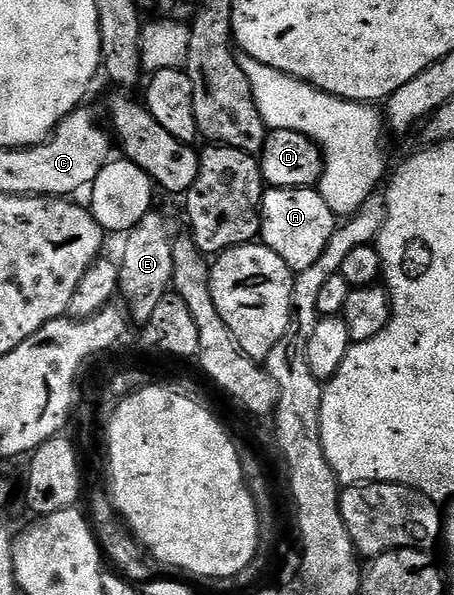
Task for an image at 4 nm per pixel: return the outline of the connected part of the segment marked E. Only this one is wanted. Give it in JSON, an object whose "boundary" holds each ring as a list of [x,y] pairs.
{"boundary":[[[152,211],[126,234],[123,245],[123,261],[119,266],[119,293],[127,300],[126,312],[130,320],[146,326],[150,322],[157,302],[172,288],[173,279],[173,232],[171,225],[158,211]]]}

